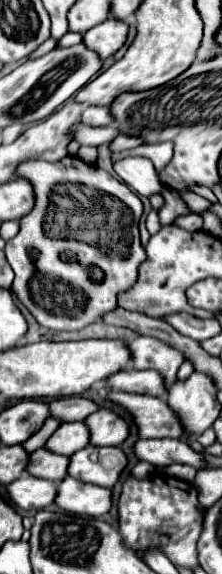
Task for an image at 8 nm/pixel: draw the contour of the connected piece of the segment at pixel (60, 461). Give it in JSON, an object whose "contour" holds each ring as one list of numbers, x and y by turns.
{"contour":[[41,448,41,450,37,450,37,452,31,454,27,472,33,474,33,476,37,476,37,478,61,482,67,476,69,462,71,462,69,456,55,454,55,452,47,450,47,448]]}

